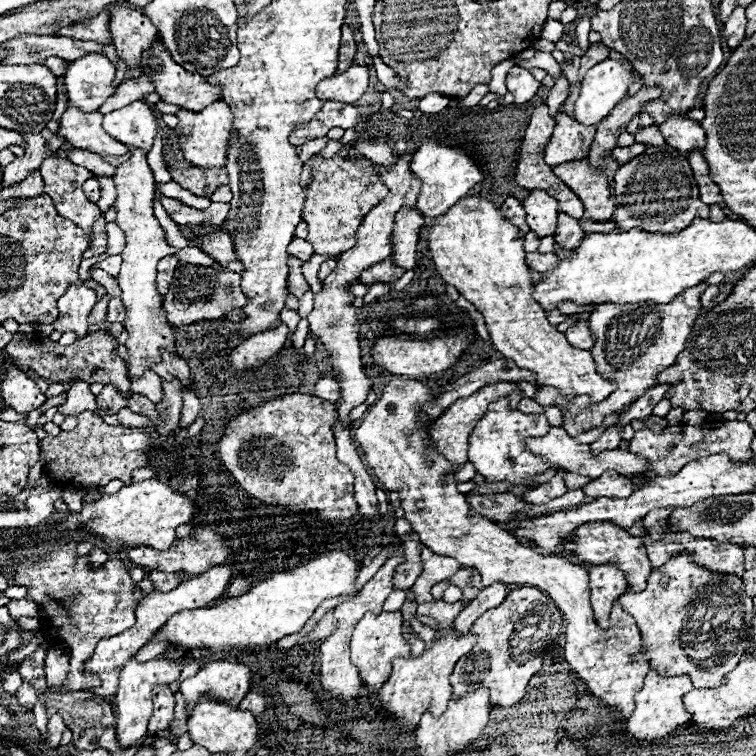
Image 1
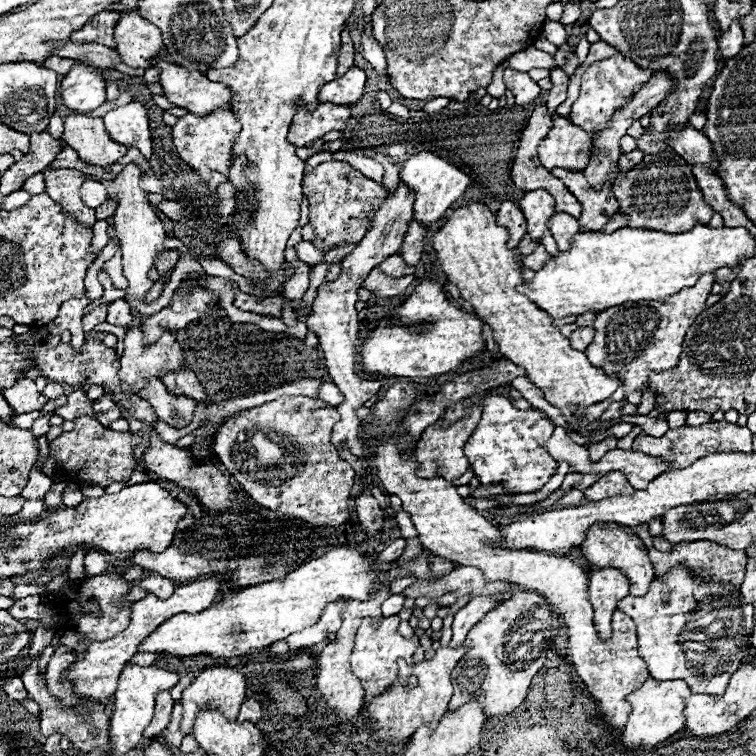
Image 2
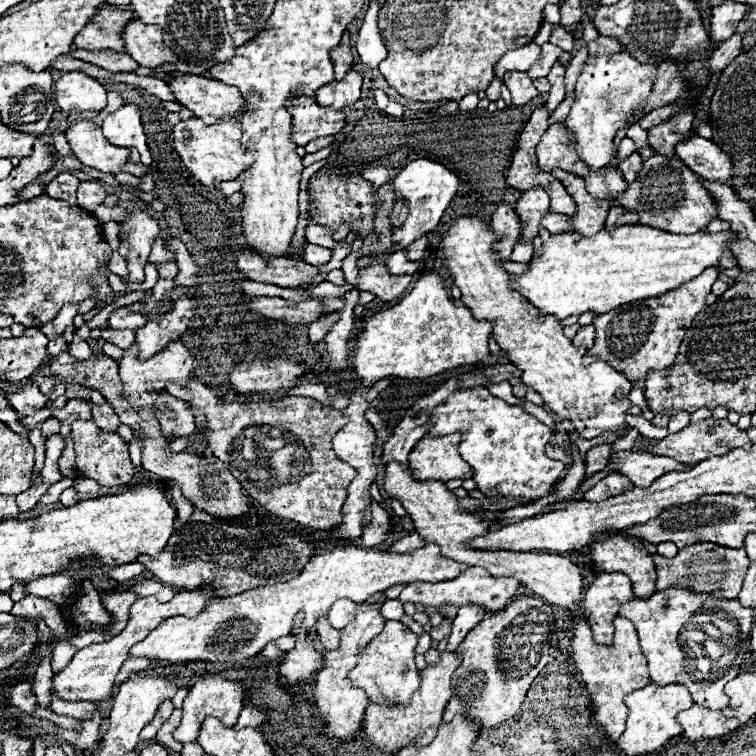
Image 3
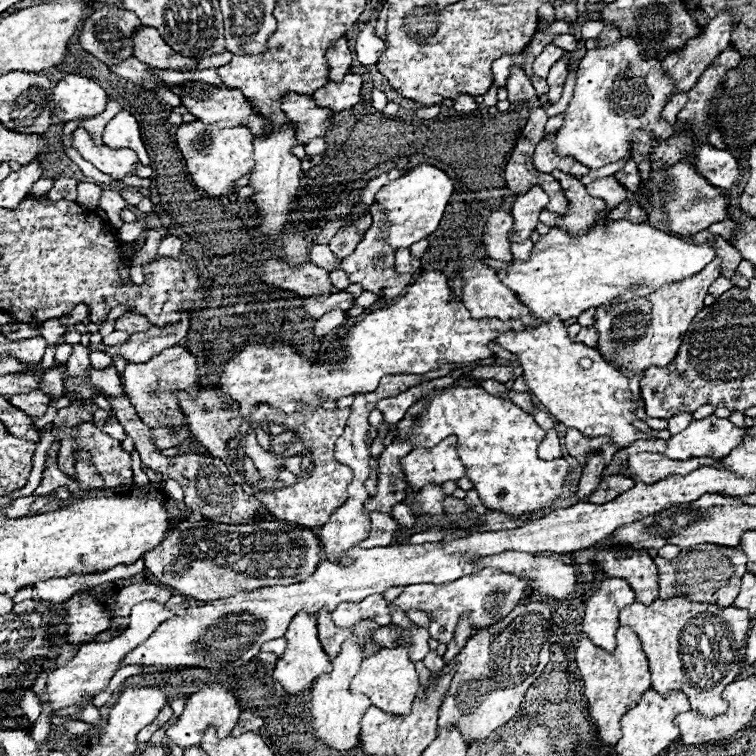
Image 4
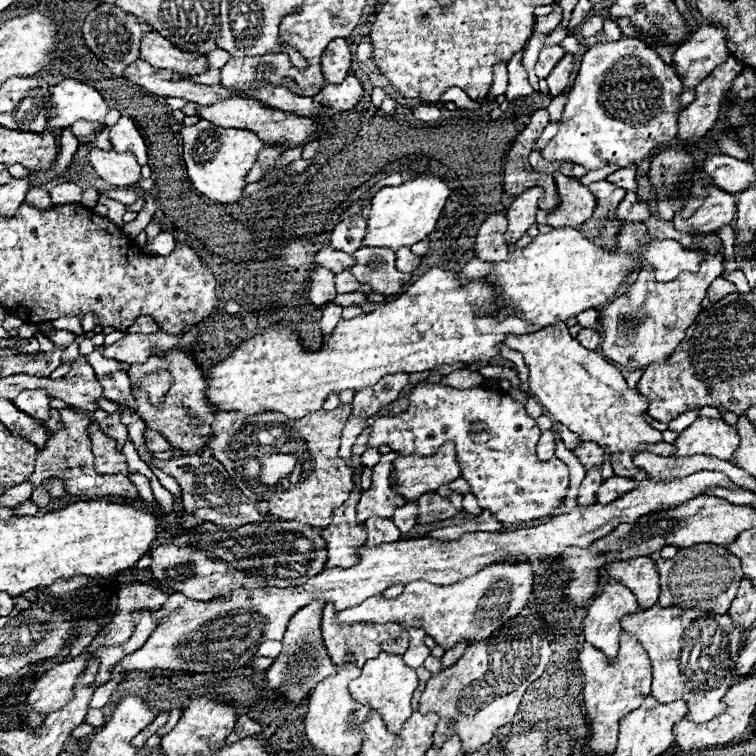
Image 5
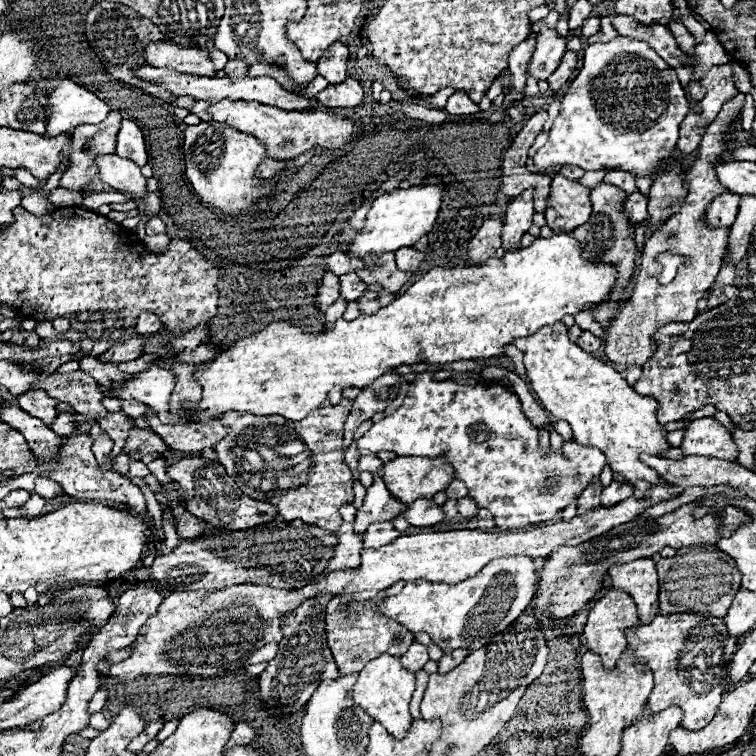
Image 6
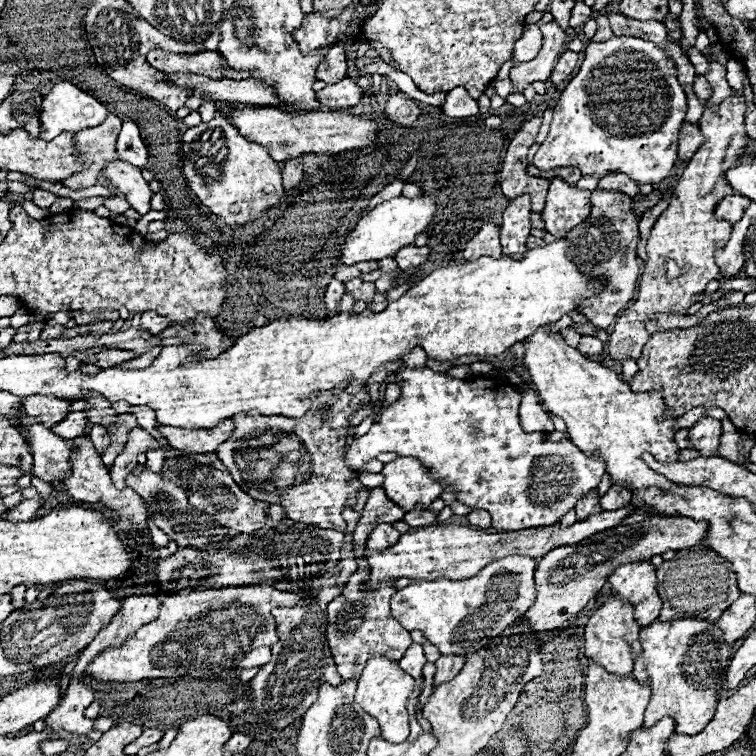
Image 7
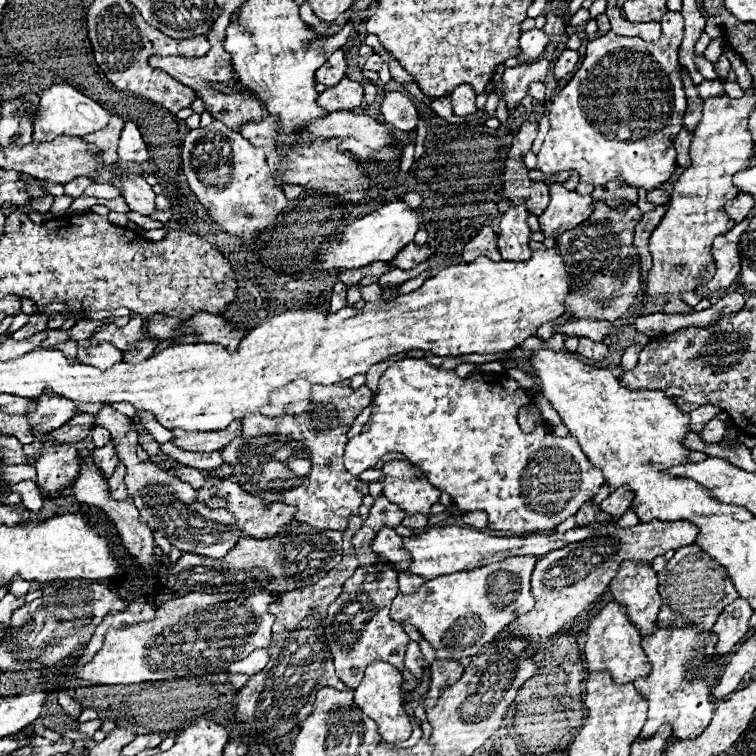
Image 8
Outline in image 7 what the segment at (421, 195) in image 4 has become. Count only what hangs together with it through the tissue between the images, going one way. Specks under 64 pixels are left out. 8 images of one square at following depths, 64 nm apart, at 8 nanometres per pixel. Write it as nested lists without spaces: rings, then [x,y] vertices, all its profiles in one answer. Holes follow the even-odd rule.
[[[424,192],[416,198],[406,198],[400,194],[392,200],[378,204],[366,216],[362,216],[356,222],[354,230],[346,236],[346,242],[340,246],[340,260],[344,264],[358,264],[358,262],[394,256],[400,248],[414,244],[418,234],[428,230],[434,212],[436,212],[436,202],[430,194]]]

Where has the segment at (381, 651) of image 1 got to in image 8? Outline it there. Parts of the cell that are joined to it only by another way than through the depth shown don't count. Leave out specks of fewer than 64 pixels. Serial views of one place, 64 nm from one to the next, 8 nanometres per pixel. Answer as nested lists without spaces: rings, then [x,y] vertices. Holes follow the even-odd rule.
[[[382,660],[370,662],[370,666],[364,672],[362,684],[354,692],[354,702],[360,706],[360,710],[366,716],[370,716],[378,724],[378,732],[384,742],[400,744],[400,742],[408,740],[412,734],[412,724],[410,724],[408,714],[404,712],[404,706],[402,706],[404,694],[406,694],[404,676],[400,672],[396,672],[394,666],[390,666],[388,662],[382,662]]]

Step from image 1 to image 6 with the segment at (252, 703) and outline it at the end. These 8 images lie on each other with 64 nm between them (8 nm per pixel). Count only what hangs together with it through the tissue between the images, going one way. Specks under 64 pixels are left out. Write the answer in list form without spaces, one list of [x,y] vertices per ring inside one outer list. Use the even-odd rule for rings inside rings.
[[[238,722],[238,724],[236,724],[236,728],[234,728],[234,732],[232,732],[232,736],[230,736],[230,740],[226,742],[224,750],[232,748],[232,746],[238,746],[238,744],[252,742],[252,738],[254,738],[254,736],[256,736],[256,730],[254,730],[248,722]]]

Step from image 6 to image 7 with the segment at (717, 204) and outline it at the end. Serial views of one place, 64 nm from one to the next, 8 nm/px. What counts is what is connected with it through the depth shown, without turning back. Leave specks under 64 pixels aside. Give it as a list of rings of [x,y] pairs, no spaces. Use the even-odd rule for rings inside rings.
[[[732,194],[732,196],[726,196],[720,200],[720,204],[716,206],[714,210],[714,216],[718,220],[728,220],[728,222],[736,222],[742,218],[742,212],[746,208],[746,204],[750,204],[750,200],[746,196],[740,196],[740,194]]]

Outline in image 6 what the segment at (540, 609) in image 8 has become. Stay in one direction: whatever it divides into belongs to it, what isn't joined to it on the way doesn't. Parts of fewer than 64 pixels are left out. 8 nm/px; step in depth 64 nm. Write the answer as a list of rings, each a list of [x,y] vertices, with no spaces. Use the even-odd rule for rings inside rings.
[[[684,504],[678,510],[664,514],[664,516],[646,516],[638,518],[628,524],[620,524],[618,528],[612,528],[610,532],[592,538],[586,544],[580,546],[562,546],[552,556],[548,556],[546,566],[540,570],[540,582],[536,592],[536,608],[534,616],[550,616],[554,620],[566,618],[578,610],[582,610],[594,594],[600,590],[604,574],[614,564],[626,564],[638,558],[650,558],[652,554],[660,552],[662,548],[684,548],[694,544],[716,544],[720,538],[726,538],[734,532],[734,528],[742,528],[742,524],[750,522],[750,516],[742,512],[740,508],[728,506],[720,512],[710,512],[702,518],[694,518],[696,504]]]

